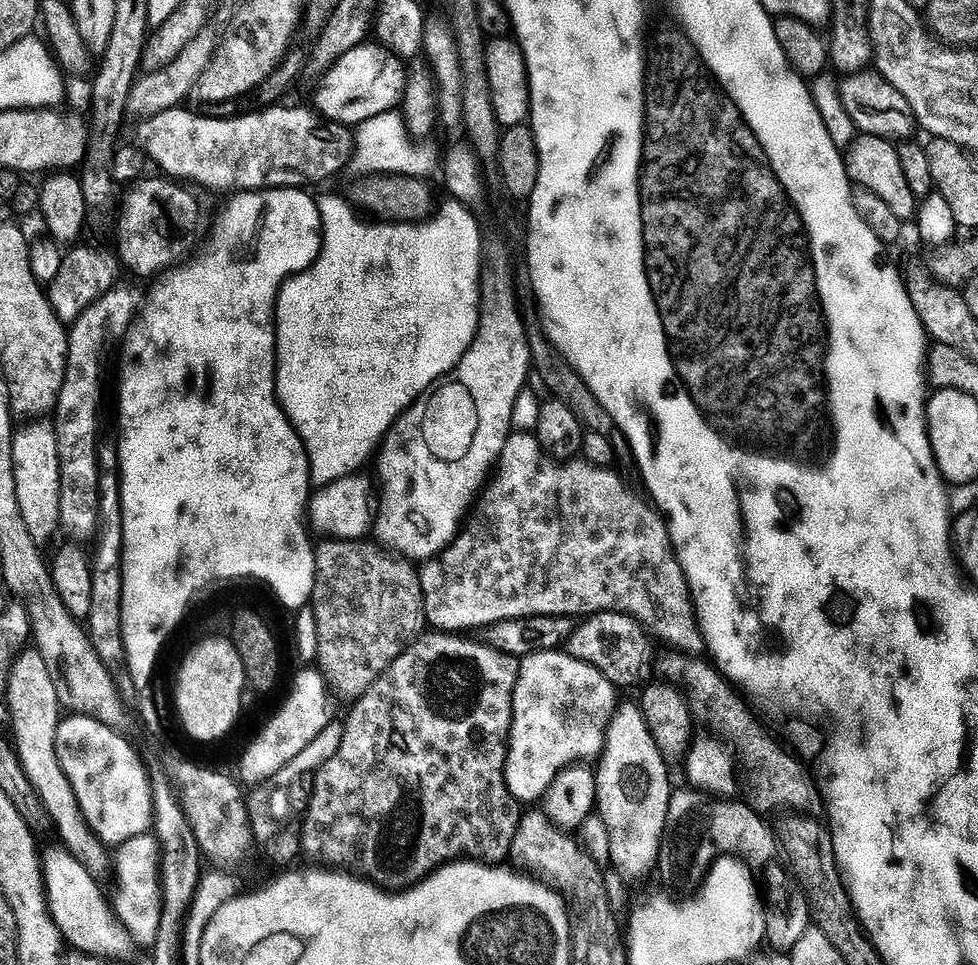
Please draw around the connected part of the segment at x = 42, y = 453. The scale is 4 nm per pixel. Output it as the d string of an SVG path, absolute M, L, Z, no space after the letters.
M32 418L18 426L13 440L13 462L16 472L17 500L24 524L34 542L45 545L45 541L61 527L60 508L64 489L62 467L57 448L55 421L51 418Z

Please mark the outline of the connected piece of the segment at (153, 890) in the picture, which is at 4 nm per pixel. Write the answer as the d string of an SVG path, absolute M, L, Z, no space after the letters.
M145 834L130 838L119 845L116 852L116 908L115 919L124 923L136 944L152 946L162 922L166 899L161 889L161 852L155 835Z

